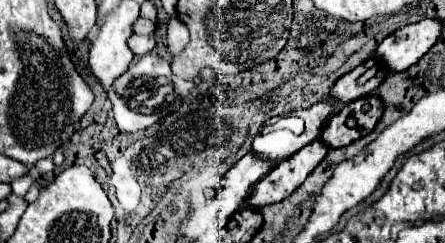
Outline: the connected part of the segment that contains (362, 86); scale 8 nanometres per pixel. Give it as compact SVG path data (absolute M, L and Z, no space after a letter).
M374 59L366 61L364 65L356 67L354 71L346 73L344 77L340 77L340 79L336 81L336 85L332 87L332 91L330 91L332 99L334 99L336 103L350 103L350 101L356 101L356 99L360 99L360 97L364 97L364 95L374 93L374 89L384 81L384 77L388 77L390 71L388 71L386 67L382 67L376 77L364 81L362 77L364 77L364 73L366 73L372 65L374 65Z

